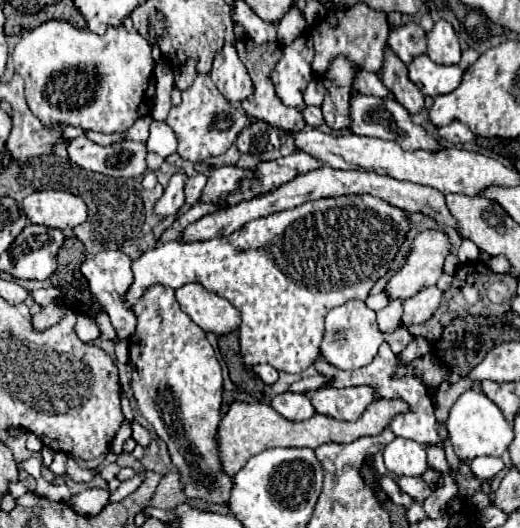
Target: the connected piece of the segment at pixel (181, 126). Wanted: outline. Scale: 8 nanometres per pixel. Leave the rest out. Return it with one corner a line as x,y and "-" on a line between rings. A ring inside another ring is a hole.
207,74
195,78
193,86
183,92
183,102
179,106
173,106
167,116
167,124
177,136
177,154
189,162
203,162
207,158
225,154
237,140
237,136
243,132
243,128
247,128
253,122
253,118
233,108
221,96
211,76

